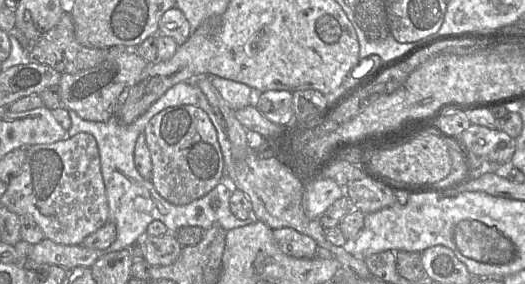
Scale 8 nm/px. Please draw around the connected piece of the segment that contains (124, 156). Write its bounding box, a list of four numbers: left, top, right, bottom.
[67,81,257,253]

